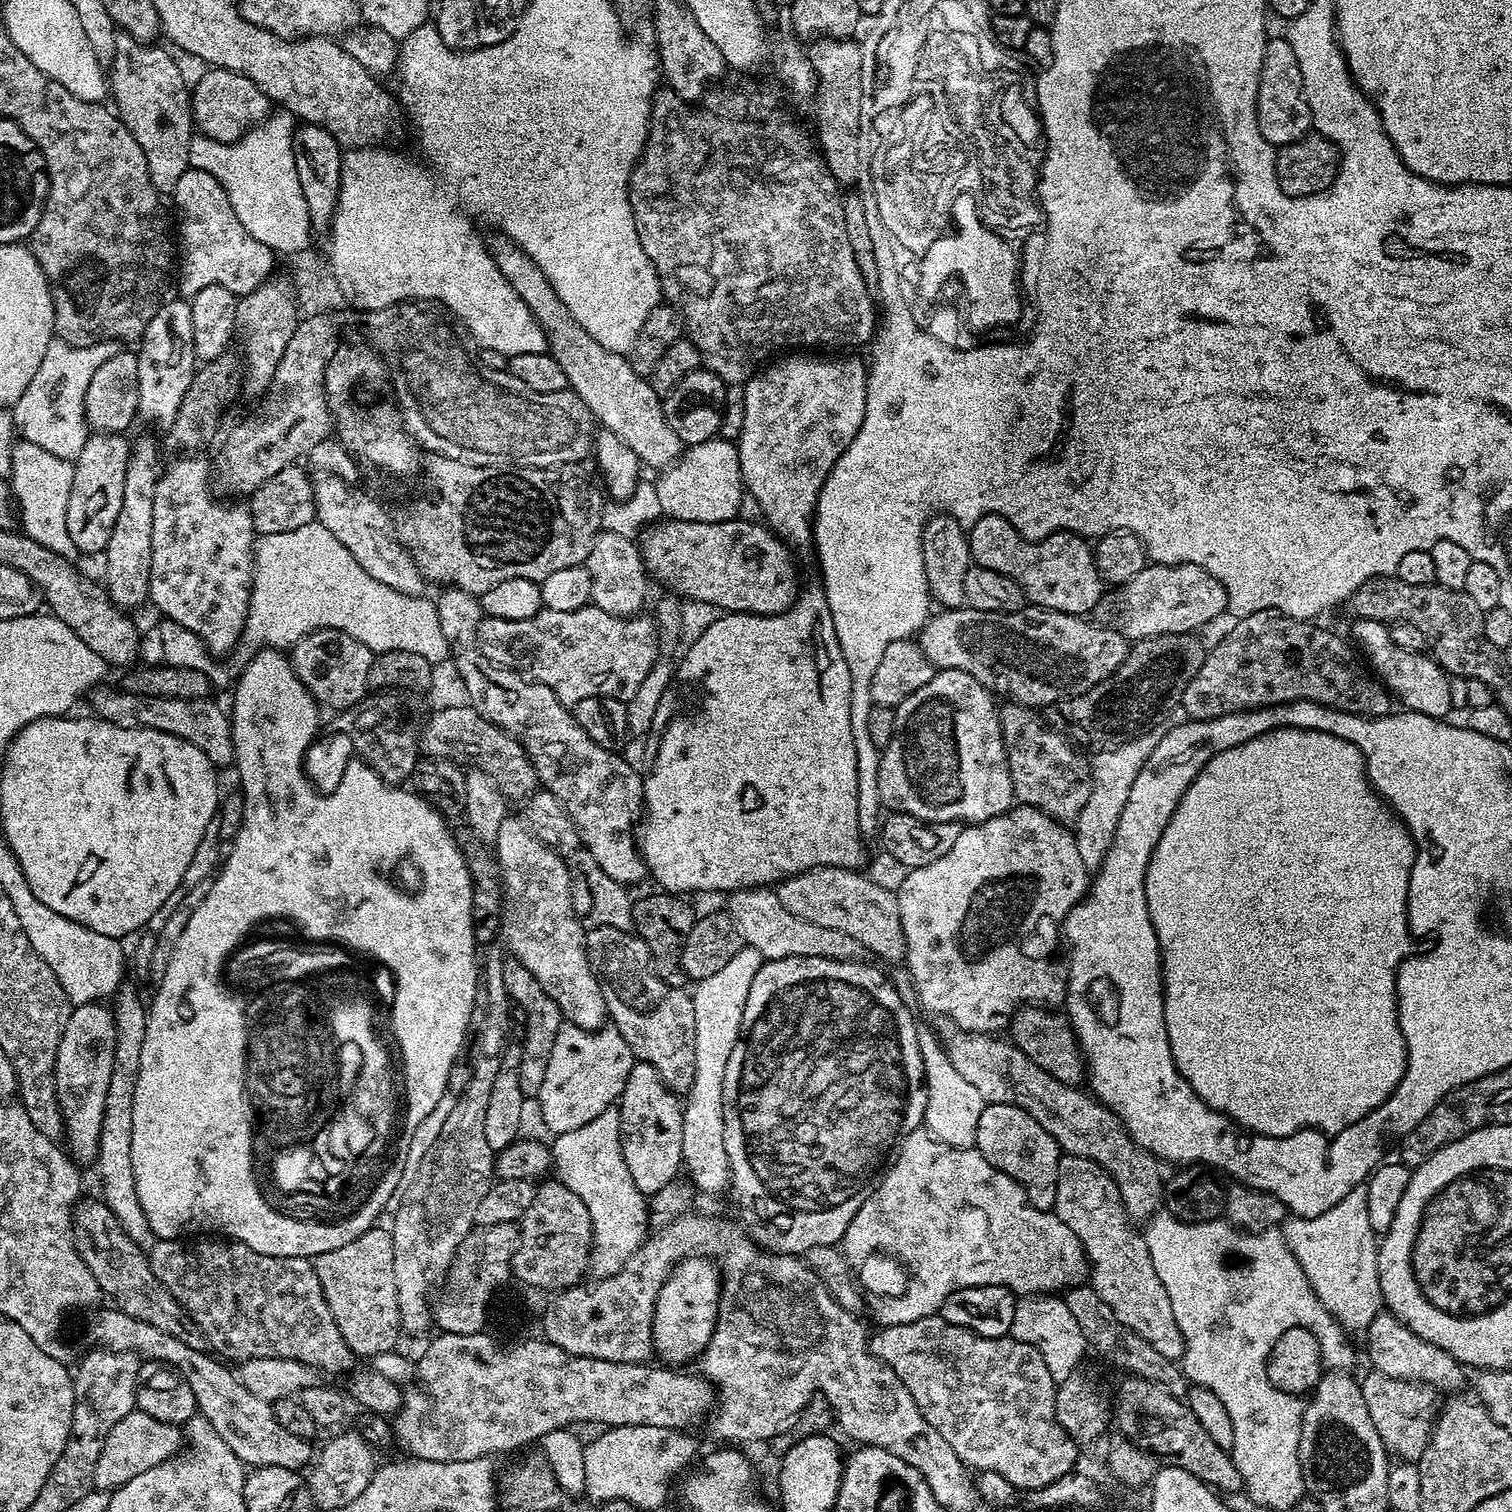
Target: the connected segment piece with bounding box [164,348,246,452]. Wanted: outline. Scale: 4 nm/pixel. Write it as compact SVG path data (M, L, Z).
M229 348L212 360L205 361L192 376L190 387L183 395L175 420L167 427L165 444L177 452L198 452L212 443L219 430L222 408L232 403L236 392L243 391L246 369L239 351Z

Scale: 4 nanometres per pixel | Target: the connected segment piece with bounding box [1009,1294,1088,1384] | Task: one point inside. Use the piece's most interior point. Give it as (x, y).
(1046, 1323)

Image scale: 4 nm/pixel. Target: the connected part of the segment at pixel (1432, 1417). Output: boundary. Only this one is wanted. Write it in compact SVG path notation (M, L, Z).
M1368 1370L1362 1376L1360 1389L1362 1398L1366 1398L1374 1430L1378 1430L1378 1438L1382 1438L1389 1453L1404 1462L1420 1461L1436 1423L1438 1398L1428 1398L1424 1384L1414 1380L1399 1380L1375 1370Z

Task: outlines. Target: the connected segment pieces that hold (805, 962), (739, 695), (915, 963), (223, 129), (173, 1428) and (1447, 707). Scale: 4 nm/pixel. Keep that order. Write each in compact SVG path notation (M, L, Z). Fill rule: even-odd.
M795 956L794 958L782 958L781 960L764 962L761 969L758 970L758 974L754 975L754 980L750 985L750 994L747 995L746 999L745 1013L742 1014L740 1036L737 1039L737 1044L734 1046L734 1050L730 1053L730 1060L726 1065L725 1081L722 1082L722 1102L724 1103L726 1158L729 1159L729 1174L731 1176L730 1193L732 1192L732 1200L736 1203L737 1210L740 1211L741 1222L739 1221L739 1223L747 1229L751 1239L755 1240L760 1247L767 1248L770 1252L806 1254L814 1246L839 1245L843 1241L844 1235L846 1234L846 1226L850 1226L850 1222L854 1218L854 1214L858 1214L862 1202L866 1202L866 1198L870 1198L874 1194L874 1190L879 1188L880 1181L884 1179L885 1172L892 1165L892 1161L896 1159L900 1143L912 1131L923 1125L928 1088L924 1084L924 1067L922 1066L922 1054L918 1050L917 1027L917 1021L912 1021L912 1012L904 1005L904 1000L900 997L899 990L878 969L871 968L868 962L831 960L830 958L814 958L813 956Z
M819 583L801 587L800 595L787 612L780 612L777 616L756 616L752 612L730 612L720 614L713 624L708 624L700 632L700 637L684 652L684 661L675 665L672 681L662 694L662 702L658 702L658 714L654 714L651 735L660 741L656 744L656 757L652 760L648 772L644 776L644 808L648 821L642 824L642 855L648 866L651 879L656 879L661 889L673 894L689 894L688 892L724 892L731 894L742 888L759 888L772 886L790 876L796 876L811 868L851 868L859 869L864 860L865 837L860 834L858 822L858 754L854 754L854 730L850 728L850 670L846 670L846 658L842 658L842 650L838 646L838 634L834 634L834 618L830 618L830 606L826 602L826 594Z
M1013 806L1000 816L990 818L981 824L969 824L961 827L954 846L942 854L930 866L918 866L905 871L904 881L896 892L898 914L902 922L902 934L906 949L906 965L912 975L912 984L916 987L916 1000L928 1012L936 1016L949 1016L955 1027L962 1032L999 1033L999 1028L1007 1029L1010 1017L1017 1008L1025 1006L1060 1006L1065 1003L1068 994L1068 973L1065 965L1055 960L1056 947L1062 941L1062 925L1070 910L1084 899L1090 887L1090 870L1082 866L1082 857L1078 855L1075 835L1068 832L1061 821L1048 816L1041 808L1031 806Z
M209 67L200 76L197 84L190 88L192 97L192 122L199 135L214 142L233 144L241 140L251 128L267 120L270 115L270 101L266 93L250 78L234 70Z
M133 1410L106 1434L106 1442L102 1446L102 1454L98 1454L98 1466L94 1466L93 1489L111 1493L120 1488L127 1480L142 1474L142 1470L150 1470L150 1466L158 1466L175 1456L182 1447L182 1432L175 1424L158 1422L158 1418L150 1418L150 1414Z
M1357 619L1352 628L1351 639L1364 647L1363 655L1370 665L1371 671L1382 681L1385 688L1397 701L1400 700L1409 712L1421 712L1437 718L1447 717L1452 708L1452 688L1450 677L1431 655L1424 652L1402 650L1402 646L1394 643L1389 625L1377 620Z

